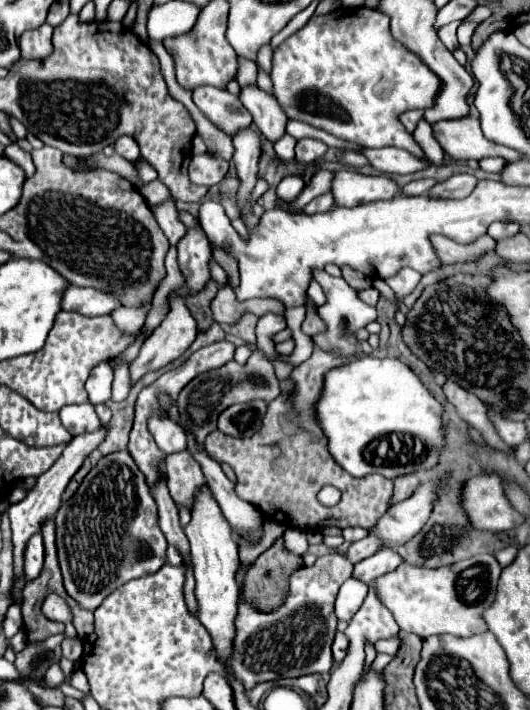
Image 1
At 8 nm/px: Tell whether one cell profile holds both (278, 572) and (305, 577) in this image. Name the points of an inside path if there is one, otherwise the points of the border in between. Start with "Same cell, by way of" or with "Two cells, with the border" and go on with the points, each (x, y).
Two cells, with the border (241, 597), (247, 604), (250, 604), (250, 607), (257, 609), (259, 612), (274, 612), (286, 602), (290, 592), (291, 574), (295, 573), (301, 565)

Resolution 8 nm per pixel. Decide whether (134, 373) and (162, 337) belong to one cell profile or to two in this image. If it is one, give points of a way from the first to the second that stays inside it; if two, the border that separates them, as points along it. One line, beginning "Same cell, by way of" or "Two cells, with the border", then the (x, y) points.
Same cell, by way of (146, 355)

